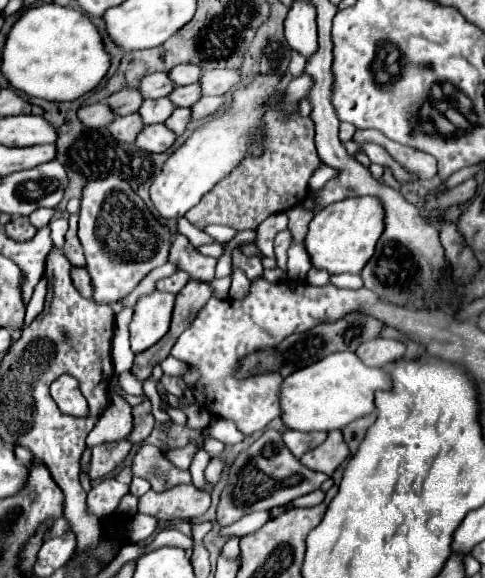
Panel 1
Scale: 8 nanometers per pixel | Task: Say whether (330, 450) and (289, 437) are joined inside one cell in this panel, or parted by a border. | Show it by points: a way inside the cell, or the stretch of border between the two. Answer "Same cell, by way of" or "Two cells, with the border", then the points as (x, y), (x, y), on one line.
Two cells, with the border (299, 459), (306, 452), (309, 452), (310, 450), (317, 448), (318, 446), (320, 446), (320, 444), (322, 444), (322, 442), (325, 442), (329, 433)

